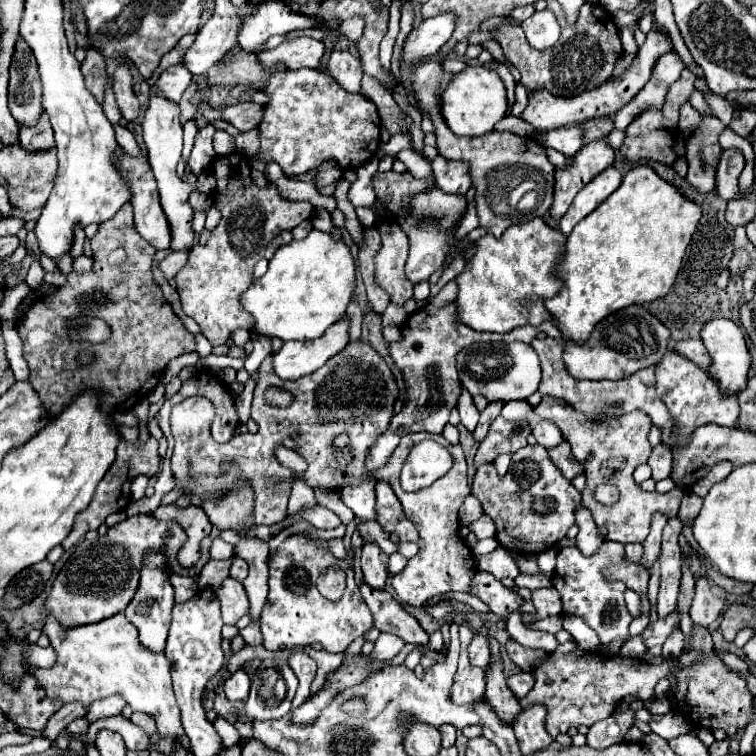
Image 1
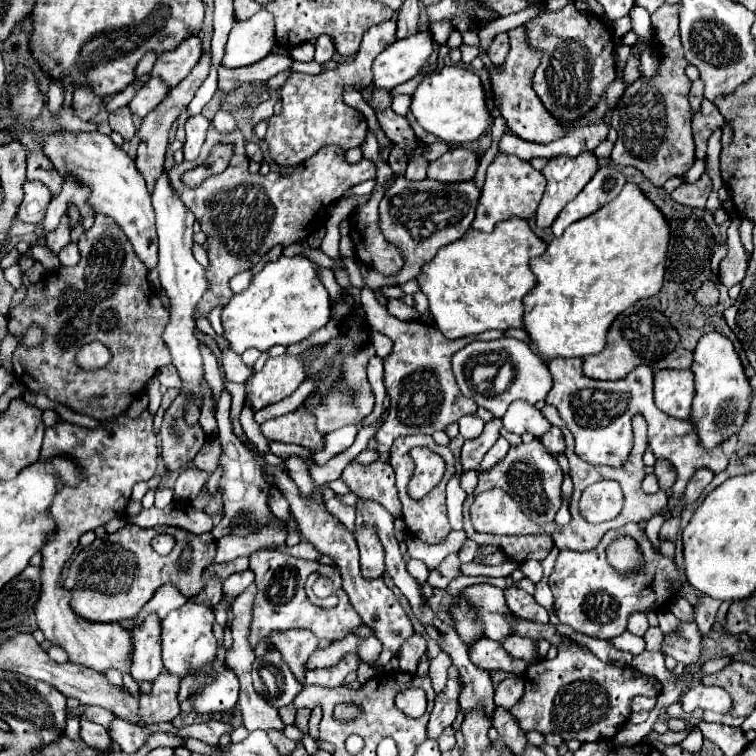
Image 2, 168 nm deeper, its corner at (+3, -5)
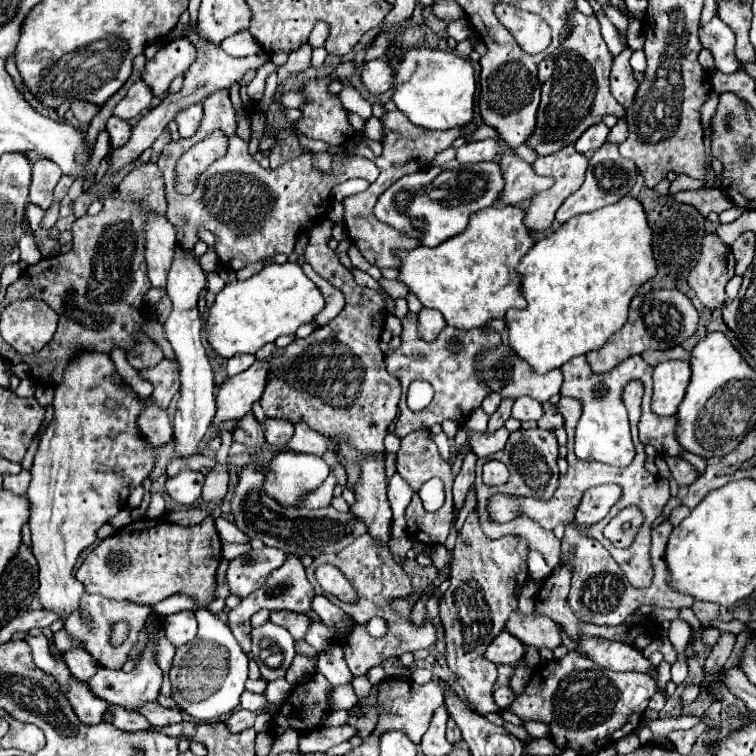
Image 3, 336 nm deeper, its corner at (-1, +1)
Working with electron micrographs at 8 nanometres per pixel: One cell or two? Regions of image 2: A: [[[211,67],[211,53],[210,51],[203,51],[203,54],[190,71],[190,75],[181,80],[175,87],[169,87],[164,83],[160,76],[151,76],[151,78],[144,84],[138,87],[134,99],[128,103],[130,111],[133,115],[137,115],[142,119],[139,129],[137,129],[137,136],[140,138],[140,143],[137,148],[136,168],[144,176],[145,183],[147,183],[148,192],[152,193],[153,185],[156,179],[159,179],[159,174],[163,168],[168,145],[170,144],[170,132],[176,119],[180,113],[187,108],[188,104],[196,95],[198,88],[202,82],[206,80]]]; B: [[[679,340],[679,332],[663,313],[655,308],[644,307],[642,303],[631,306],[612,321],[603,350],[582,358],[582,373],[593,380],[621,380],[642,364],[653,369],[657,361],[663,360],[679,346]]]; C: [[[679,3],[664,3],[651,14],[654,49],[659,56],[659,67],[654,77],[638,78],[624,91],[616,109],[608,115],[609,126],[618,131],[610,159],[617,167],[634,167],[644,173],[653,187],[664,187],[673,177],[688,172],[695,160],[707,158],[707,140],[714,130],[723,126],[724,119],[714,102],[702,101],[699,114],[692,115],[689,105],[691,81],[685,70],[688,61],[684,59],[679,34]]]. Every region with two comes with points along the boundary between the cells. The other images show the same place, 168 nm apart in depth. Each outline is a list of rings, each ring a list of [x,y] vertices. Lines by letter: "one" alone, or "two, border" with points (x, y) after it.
A: two, border (173, 87), (162, 101), (142, 119)
B: one
C: two, border (693, 115), (690, 118), (690, 128), (694, 143), (694, 156), (696, 158)

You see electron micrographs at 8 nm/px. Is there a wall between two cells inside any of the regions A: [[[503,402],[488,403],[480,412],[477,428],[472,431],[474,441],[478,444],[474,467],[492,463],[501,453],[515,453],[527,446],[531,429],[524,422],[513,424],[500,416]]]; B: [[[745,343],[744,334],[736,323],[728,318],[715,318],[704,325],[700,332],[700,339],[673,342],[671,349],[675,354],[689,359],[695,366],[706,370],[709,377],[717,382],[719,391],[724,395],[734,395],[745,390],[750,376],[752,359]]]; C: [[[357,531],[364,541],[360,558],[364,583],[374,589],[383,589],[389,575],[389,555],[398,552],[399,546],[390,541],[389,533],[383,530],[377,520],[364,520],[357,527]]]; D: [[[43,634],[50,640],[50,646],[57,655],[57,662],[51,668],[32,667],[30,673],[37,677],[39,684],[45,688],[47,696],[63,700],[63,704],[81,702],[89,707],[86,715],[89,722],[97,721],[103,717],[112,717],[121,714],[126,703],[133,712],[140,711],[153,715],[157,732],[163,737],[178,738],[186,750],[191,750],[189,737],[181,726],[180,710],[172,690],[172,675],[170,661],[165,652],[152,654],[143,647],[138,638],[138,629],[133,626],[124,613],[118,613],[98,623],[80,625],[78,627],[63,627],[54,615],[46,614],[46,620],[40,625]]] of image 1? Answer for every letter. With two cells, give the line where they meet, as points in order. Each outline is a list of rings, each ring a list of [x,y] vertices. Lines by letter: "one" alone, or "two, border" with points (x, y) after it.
A: two, border (499, 416), (490, 423), (487, 434), (480, 441), (480, 444)
B: two, border (699, 340), (709, 355), (710, 363), (706, 369)
C: two, border (364, 543), (369, 541), (375, 542), (388, 557)
D: two, border (126, 702), (117, 693), (114, 693), (98, 698), (88, 706)

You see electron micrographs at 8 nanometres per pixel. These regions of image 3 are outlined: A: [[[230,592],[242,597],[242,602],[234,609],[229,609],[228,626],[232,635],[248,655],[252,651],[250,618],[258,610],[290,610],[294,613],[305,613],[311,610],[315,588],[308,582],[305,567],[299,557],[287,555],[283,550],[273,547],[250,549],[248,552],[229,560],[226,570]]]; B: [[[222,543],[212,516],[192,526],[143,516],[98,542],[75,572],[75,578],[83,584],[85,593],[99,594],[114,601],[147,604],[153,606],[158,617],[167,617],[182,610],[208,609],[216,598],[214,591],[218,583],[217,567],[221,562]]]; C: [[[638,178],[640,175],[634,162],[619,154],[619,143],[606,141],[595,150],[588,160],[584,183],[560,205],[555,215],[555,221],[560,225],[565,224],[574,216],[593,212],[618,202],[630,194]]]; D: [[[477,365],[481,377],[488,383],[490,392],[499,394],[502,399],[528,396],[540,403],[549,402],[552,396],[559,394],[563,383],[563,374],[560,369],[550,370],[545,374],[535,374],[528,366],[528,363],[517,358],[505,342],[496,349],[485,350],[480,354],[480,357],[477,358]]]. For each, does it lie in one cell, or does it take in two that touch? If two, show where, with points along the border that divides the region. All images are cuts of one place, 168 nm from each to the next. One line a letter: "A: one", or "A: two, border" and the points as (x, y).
A: two, border (287, 555), (283, 563), (267, 576), (263, 585), (242, 598)
B: two, border (153, 607), (165, 597), (182, 593), (190, 596), (198, 604), (199, 608)
C: one
D: one

